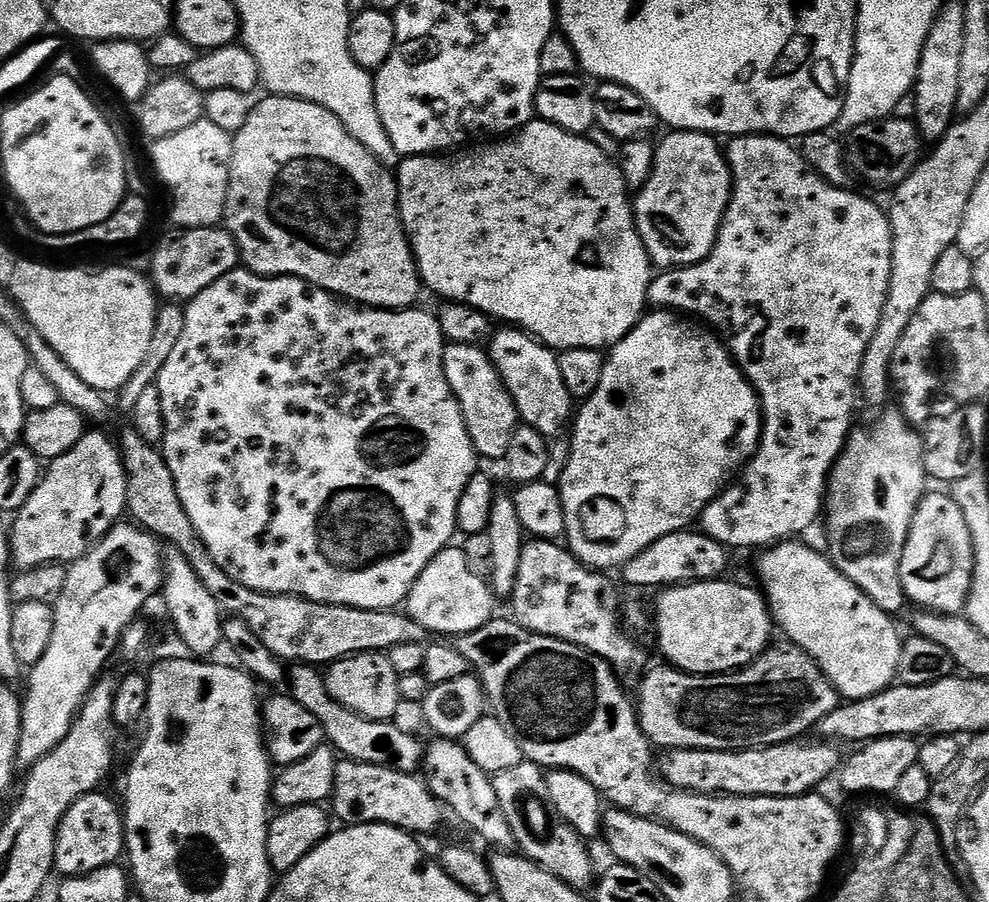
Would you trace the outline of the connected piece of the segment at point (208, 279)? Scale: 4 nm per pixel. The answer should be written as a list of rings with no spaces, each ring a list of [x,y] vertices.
[[[185,228],[176,235],[180,236],[170,237],[152,256],[152,286],[165,301],[193,300],[202,290],[206,290],[206,286],[218,282],[218,278],[237,271],[241,263],[240,248],[227,228]]]

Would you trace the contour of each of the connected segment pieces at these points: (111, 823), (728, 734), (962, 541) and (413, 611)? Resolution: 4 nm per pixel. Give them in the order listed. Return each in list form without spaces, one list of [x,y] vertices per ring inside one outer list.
[[[97,790],[91,792],[88,796],[78,798],[78,802],[74,802],[74,806],[70,806],[70,810],[66,810],[66,814],[62,818],[62,822],[56,831],[56,863],[55,871],[61,877],[85,876],[94,870],[102,870],[103,868],[111,868],[117,863],[116,860],[125,855],[126,845],[124,843],[124,817],[122,808],[119,803],[116,804],[108,796],[103,796],[103,791]]]
[[[791,642],[783,643],[773,643],[753,664],[719,676],[692,676],[671,666],[649,667],[638,685],[640,697],[634,700],[644,737],[657,749],[664,748],[660,750],[697,748],[741,752],[743,748],[786,744],[803,737],[800,735],[811,728],[813,731],[826,714],[840,707],[842,697],[826,674],[822,674],[822,670],[801,648]]]
[[[935,490],[925,493],[915,512],[906,548],[903,550],[900,577],[905,595],[911,601],[913,599],[920,603],[923,609],[942,612],[944,615],[957,615],[967,607],[969,591],[972,589],[972,576],[973,544],[965,515],[949,493],[935,492]]]
[[[449,546],[434,557],[430,566],[426,566],[426,570],[422,570],[422,574],[418,574],[406,601],[406,615],[414,622],[418,622],[418,626],[422,626],[425,633],[437,632],[440,635],[437,637],[455,638],[470,634],[474,630],[486,626],[486,622],[493,619],[492,600],[494,601],[494,593],[489,581],[483,576],[474,574],[474,570],[470,570],[470,562],[466,562],[463,547]]]

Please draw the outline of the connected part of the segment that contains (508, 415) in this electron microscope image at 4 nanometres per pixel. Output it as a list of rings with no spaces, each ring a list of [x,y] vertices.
[[[449,343],[444,349],[444,369],[446,382],[450,382],[454,398],[458,398],[458,406],[462,410],[462,418],[477,457],[503,461],[506,450],[510,450],[510,438],[514,438],[514,430],[521,419],[514,406],[514,398],[510,398],[487,351],[474,344]]]

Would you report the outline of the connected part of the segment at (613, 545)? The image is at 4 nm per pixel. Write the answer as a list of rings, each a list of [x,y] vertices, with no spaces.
[[[652,310],[641,316],[630,334],[612,345],[604,362],[602,382],[598,382],[598,390],[594,390],[594,394],[590,394],[590,398],[579,405],[570,428],[570,455],[558,485],[566,514],[564,536],[568,551],[590,569],[620,570],[626,562],[630,562],[630,558],[642,554],[646,546],[658,542],[658,538],[666,538],[666,534],[691,529],[699,521],[708,503],[716,499],[733,479],[734,474],[739,473],[756,455],[763,428],[764,413],[760,410],[760,396],[752,389],[752,384],[744,377],[719,336],[707,327],[671,310]]]

